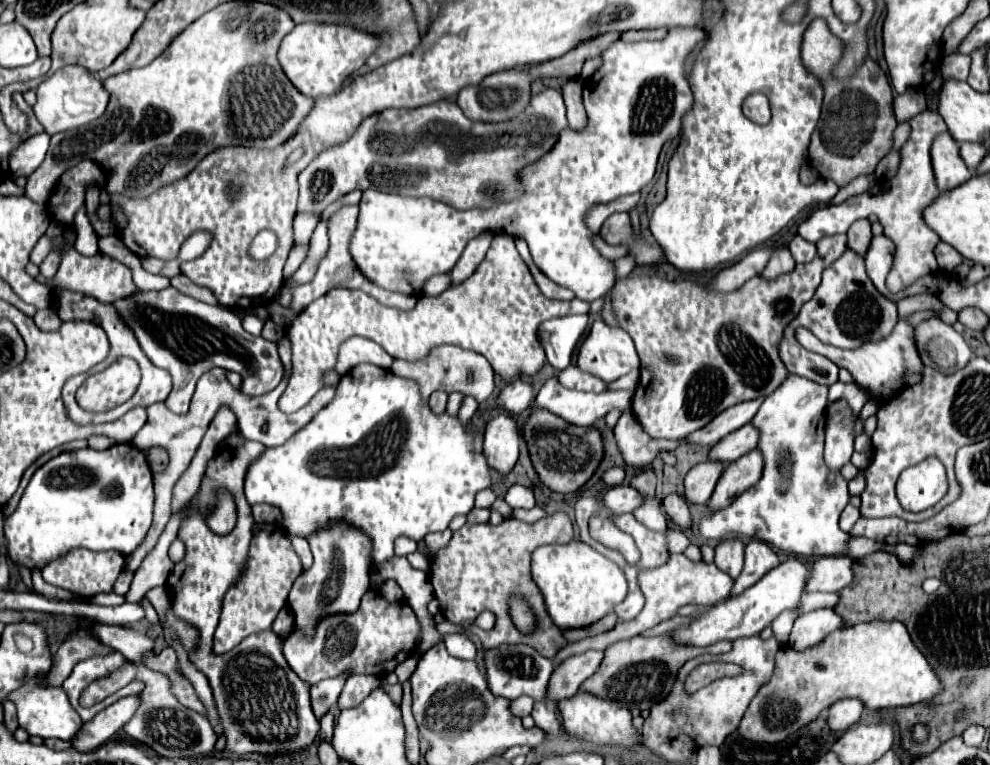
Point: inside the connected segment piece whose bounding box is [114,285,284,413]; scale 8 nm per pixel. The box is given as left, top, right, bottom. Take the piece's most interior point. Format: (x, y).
(186, 337)

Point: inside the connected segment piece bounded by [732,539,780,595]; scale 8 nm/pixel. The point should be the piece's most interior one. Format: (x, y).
(758, 558)

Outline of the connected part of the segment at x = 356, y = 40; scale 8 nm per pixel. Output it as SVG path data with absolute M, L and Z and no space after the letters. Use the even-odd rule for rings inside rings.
M302 23L296 25L280 43L278 61L296 89L310 99L320 99L336 93L346 77L358 71L372 51L378 47L378 39L366 31L358 31L350 25L326 25L326 23Z

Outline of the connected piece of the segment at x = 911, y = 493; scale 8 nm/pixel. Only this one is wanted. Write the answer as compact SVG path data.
M936 457L914 465L914 469L906 469L896 483L898 501L906 511L924 511L932 507L944 497L946 489L946 471Z

